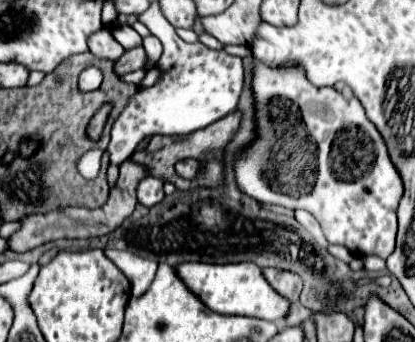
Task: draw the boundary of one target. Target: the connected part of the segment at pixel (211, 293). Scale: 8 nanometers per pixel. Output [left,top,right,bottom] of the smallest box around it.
[175,263,289,321]

